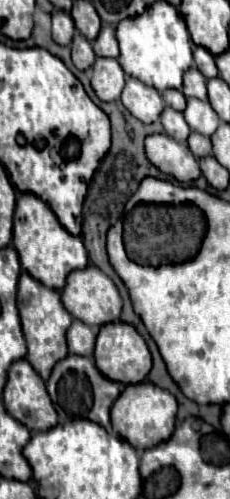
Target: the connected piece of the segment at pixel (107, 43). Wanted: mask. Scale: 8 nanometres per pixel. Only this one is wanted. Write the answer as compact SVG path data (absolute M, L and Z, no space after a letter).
M111 24L101 26L99 36L93 40L93 50L97 56L109 56L109 58L119 56L119 46L115 40L115 28Z

